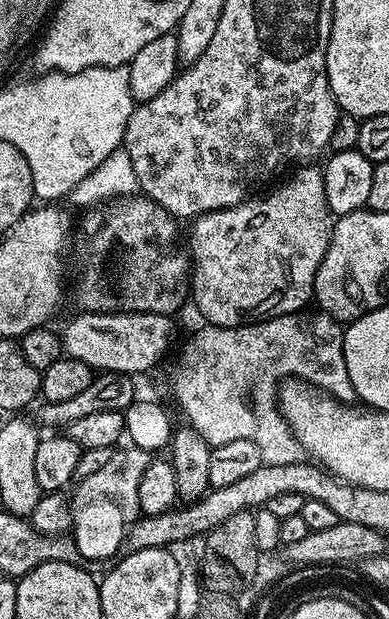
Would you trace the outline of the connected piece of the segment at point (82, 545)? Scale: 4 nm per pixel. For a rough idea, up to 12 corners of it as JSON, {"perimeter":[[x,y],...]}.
{"perimeter":[[112,451],[70,493],[84,561],[118,557],[153,456]]}

